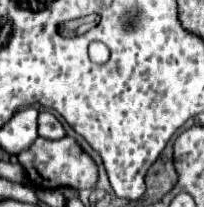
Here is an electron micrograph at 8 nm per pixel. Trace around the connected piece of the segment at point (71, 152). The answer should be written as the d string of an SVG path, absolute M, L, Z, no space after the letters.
M38 137L30 149L22 151L18 155L20 163L24 165L30 183L36 187L48 187L48 189L58 189L58 187L72 187L72 189L92 189L98 179L96 165L88 153L82 151L82 147L72 139L72 137L62 137L58 141L50 141L44 137Z

